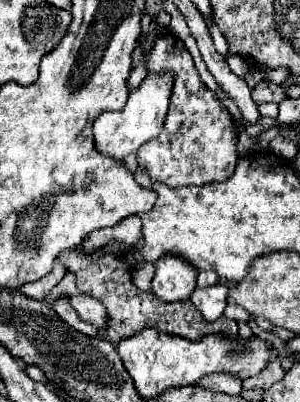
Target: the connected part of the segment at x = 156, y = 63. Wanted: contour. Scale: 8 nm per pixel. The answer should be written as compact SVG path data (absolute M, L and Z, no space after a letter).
M172 33L160 35L148 57L148 71L174 71L174 101L170 101L166 123L160 135L152 141L146 141L138 149L138 165L146 167L152 181L162 181L168 187L202 187L214 181L226 181L238 163L238 133L234 129L234 119L216 99L216 95L202 83L192 55L184 43Z

